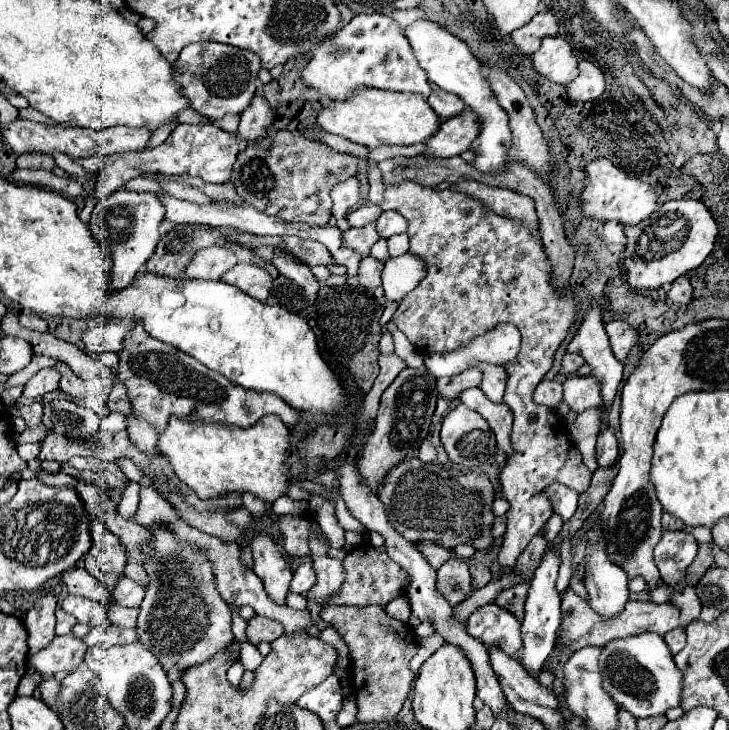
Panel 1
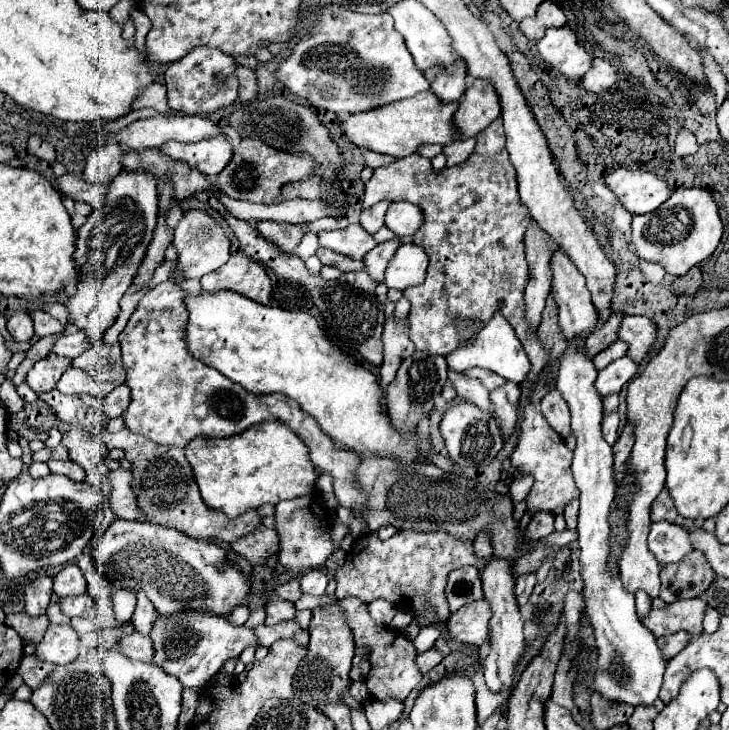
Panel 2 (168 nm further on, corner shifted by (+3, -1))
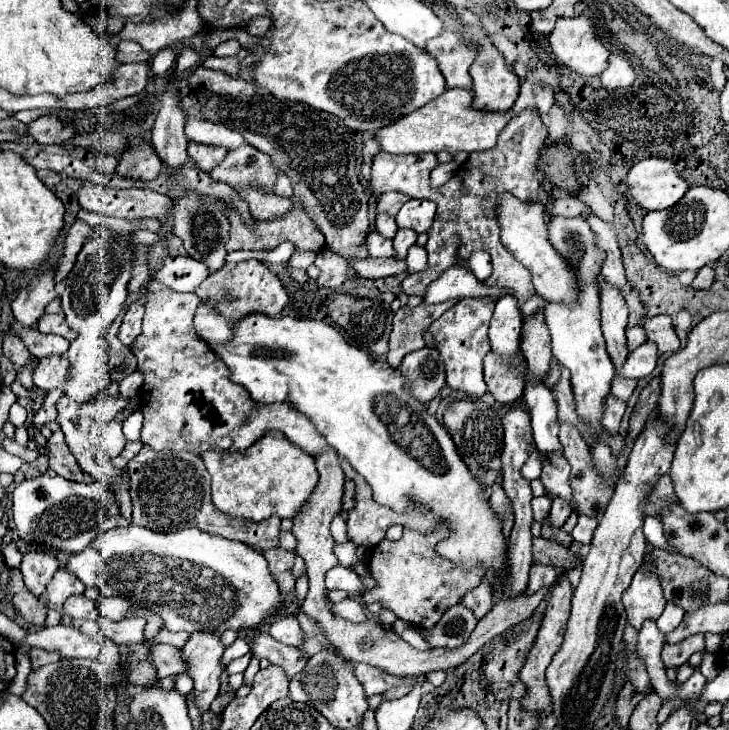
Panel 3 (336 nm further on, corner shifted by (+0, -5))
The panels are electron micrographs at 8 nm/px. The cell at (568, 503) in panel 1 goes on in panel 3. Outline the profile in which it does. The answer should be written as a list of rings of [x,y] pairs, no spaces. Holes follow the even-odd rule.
[[[580,515],[578,525],[576,525],[574,531],[572,531],[572,537],[574,537],[578,543],[588,545],[588,543],[592,541],[592,537],[594,537],[594,529],[596,529],[596,525],[598,525],[598,521],[596,521],[594,517]]]

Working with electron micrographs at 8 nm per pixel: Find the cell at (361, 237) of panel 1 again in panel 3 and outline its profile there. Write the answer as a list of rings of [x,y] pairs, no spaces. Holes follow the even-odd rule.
[[[392,191],[392,193],[384,193],[380,199],[378,199],[378,207],[376,211],[386,211],[388,215],[396,215],[400,211],[400,207],[408,201],[410,197],[404,195],[404,193],[398,193],[398,191]]]

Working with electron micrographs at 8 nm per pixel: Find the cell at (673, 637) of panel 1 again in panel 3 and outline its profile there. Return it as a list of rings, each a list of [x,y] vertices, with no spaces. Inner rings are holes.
[[[692,635],[680,643],[668,643],[662,651],[662,661],[666,667],[680,667],[684,665],[692,653],[704,651],[704,635]]]

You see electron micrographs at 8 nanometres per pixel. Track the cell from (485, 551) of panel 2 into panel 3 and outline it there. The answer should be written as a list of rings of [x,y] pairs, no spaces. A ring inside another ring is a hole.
[[[500,483],[492,485],[492,495],[490,495],[490,505],[492,509],[502,517],[504,523],[504,535],[508,537],[512,527],[514,527],[514,509],[512,509],[512,501],[508,501],[504,489]]]

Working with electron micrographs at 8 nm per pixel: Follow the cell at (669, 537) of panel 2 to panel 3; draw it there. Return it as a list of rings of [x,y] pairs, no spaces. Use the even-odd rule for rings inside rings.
[[[646,515],[644,517],[644,537],[650,545],[654,547],[660,547],[660,549],[668,549],[668,551],[674,551],[668,541],[664,539],[664,531],[662,531],[662,523],[658,517],[650,517]]]

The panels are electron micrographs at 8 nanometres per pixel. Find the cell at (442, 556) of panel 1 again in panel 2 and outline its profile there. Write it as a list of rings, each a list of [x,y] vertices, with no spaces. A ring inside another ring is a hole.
[[[397,531],[391,539],[381,541],[375,533],[363,535],[355,539],[351,551],[345,557],[341,569],[335,571],[335,597],[347,599],[357,597],[363,603],[371,603],[375,599],[387,599],[403,609],[423,609],[431,605],[439,619],[447,619],[451,615],[445,601],[445,583],[447,575],[453,569],[461,569],[467,565],[485,565],[485,559],[477,559],[473,555],[473,541],[457,541],[447,533],[417,533],[417,531]]]

